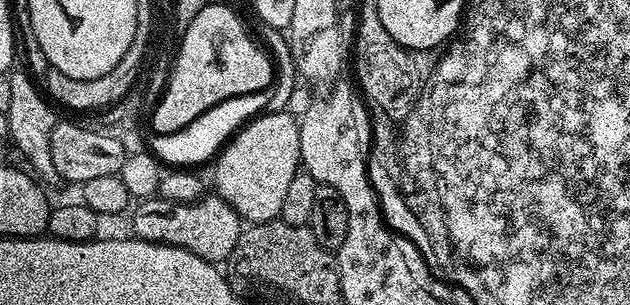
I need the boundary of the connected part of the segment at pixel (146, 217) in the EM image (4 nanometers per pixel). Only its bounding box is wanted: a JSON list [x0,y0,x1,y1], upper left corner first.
[132,194,243,266]

